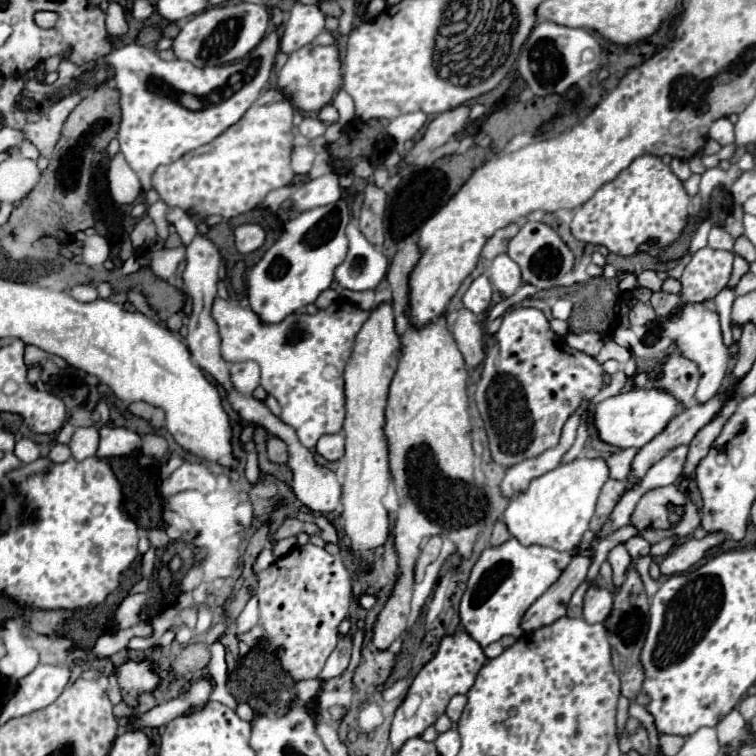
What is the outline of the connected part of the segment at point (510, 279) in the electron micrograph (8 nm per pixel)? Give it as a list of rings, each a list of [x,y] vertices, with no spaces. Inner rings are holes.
[[[499,254],[491,266],[489,266],[489,280],[491,284],[503,294],[511,296],[517,292],[517,288],[523,284],[519,264],[513,262],[507,254]]]

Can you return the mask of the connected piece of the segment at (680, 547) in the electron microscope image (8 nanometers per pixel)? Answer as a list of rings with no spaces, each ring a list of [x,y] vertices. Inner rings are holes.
[[[709,532],[703,540],[685,540],[681,544],[677,544],[677,548],[673,552],[669,552],[661,562],[659,562],[659,570],[663,576],[673,576],[673,574],[683,574],[687,572],[695,562],[699,562],[705,552],[717,544],[721,544],[725,540],[723,532]]]

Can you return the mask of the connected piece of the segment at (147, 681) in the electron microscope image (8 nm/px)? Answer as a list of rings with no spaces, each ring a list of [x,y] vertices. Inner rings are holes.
[[[125,660],[121,666],[115,668],[119,690],[123,702],[129,708],[137,708],[139,696],[143,692],[153,694],[161,682],[161,676],[155,672],[151,660]]]

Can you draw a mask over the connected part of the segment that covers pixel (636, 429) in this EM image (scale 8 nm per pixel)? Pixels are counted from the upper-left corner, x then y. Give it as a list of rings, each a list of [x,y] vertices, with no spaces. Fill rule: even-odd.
[[[633,388],[621,392],[613,398],[607,398],[595,406],[595,428],[599,438],[617,448],[641,448],[661,434],[669,420],[683,408],[683,404],[671,396],[667,390],[659,388]]]

